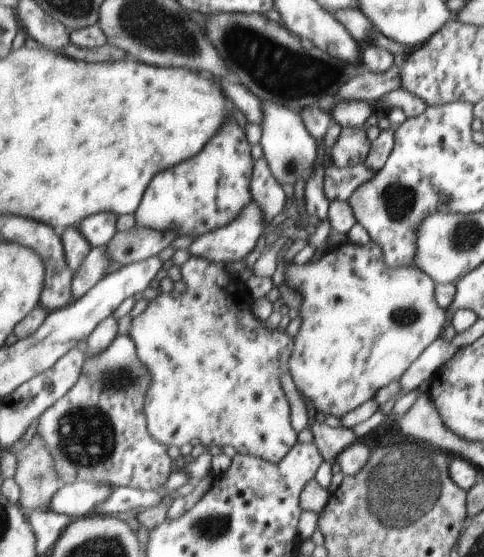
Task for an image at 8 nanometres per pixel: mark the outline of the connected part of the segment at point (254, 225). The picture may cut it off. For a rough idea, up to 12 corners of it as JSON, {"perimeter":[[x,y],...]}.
{"perimeter":[[252,199],[230,224],[186,252],[214,264],[243,260],[266,222]]}

